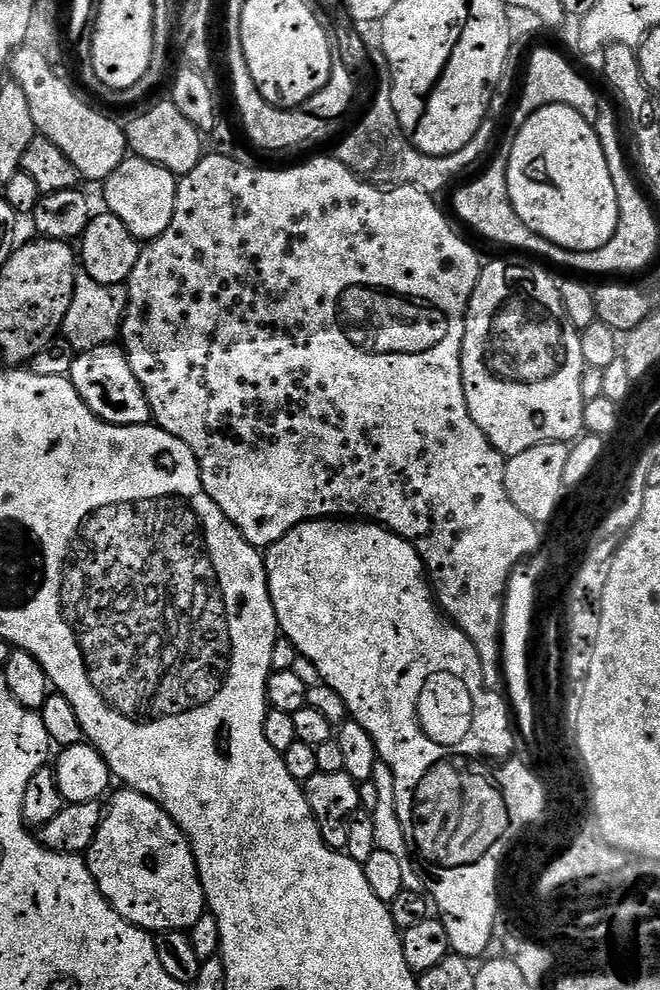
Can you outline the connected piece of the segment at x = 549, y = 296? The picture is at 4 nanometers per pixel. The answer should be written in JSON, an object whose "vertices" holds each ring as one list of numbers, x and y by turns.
{"vertices":[[492,260,483,265,464,319,460,365,470,418,505,458,542,443,572,442,584,432,584,395,581,329,566,318,557,277,540,268]]}

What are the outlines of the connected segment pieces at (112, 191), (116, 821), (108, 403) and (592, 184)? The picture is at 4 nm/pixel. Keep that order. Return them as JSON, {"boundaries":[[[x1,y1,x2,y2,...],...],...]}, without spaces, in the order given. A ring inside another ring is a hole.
{"boundaries":[[[129,155,120,163,118,170,114,170,114,174,103,181,107,211,122,218,122,222,126,222,126,230,130,230,130,234,134,234,137,240,157,240,174,218,177,183,177,176,170,170,154,162,146,162,141,156]],[[131,790,114,796,107,801,104,821,86,853,98,890,126,922,150,933,191,930,206,915,206,905,190,842,158,802]],[[113,342,81,351,72,367,70,379,82,402,90,406,90,410,99,420,123,428,137,428,140,424,147,424,152,420,146,394,138,378,134,378,134,370,119,343]],[[551,104,530,114,523,126,515,129,514,135,506,159,510,202,514,210,518,210,518,218,522,218,530,230,571,252,589,252,606,246,606,242,614,238,614,230,618,230,618,194,593,121,582,118,582,114,570,106]]]}

